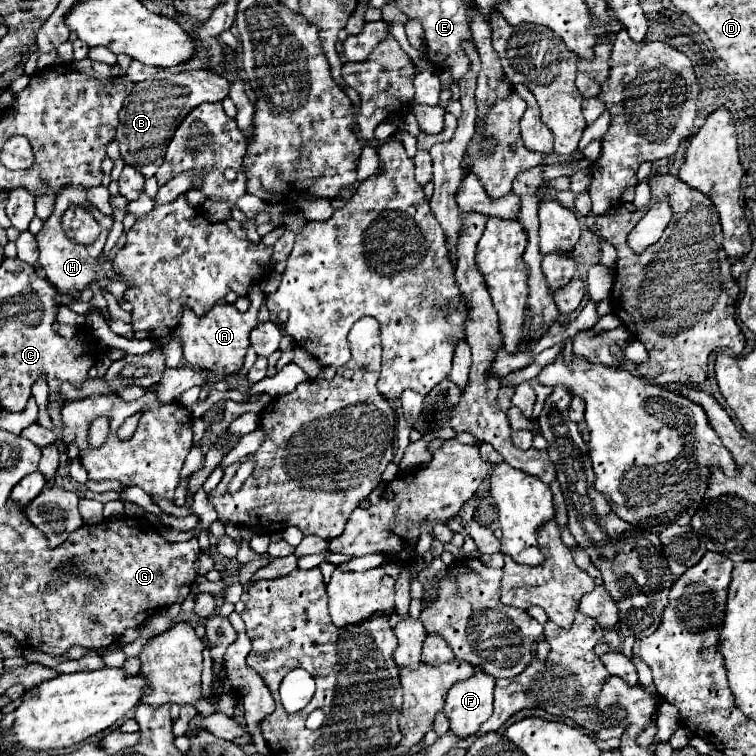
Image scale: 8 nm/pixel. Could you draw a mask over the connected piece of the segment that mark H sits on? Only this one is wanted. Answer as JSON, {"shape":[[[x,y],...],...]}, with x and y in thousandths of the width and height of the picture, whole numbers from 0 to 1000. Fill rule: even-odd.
{"shape":[[[82,246],[74,257],[74,267],[71,267],[71,280],[66,283],[66,288],[58,294],[56,304],[48,310],[48,317],[50,317],[50,331],[53,331],[53,341],[50,341],[50,349],[56,352],[56,357],[61,360],[61,368],[69,378],[74,378],[79,386],[101,386],[101,384],[111,384],[119,373],[127,373],[130,378],[140,378],[143,376],[143,368],[138,365],[138,357],[135,357],[135,347],[130,352],[124,352],[127,341],[132,339],[135,328],[138,328],[138,320],[140,320],[140,312],[151,296],[148,286],[140,286],[135,283],[132,278],[127,278],[116,265],[114,265],[114,249],[106,249],[106,246]],[[90,270],[106,270],[111,275],[119,275],[122,283],[127,283],[127,291],[132,294],[132,302],[135,302],[135,310],[132,310],[132,317],[127,317],[127,323],[122,323],[119,328],[111,328],[111,325],[103,325],[103,323],[95,323],[85,307],[82,307],[82,299],[79,299],[79,288],[85,283],[85,275],[90,275]]]}

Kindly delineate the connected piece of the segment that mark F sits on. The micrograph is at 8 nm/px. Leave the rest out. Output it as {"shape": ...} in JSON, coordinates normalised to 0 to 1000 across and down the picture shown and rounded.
{"shape":[[[627,881],[627,894],[603,902],[590,921],[587,942],[595,950],[595,963],[608,974],[632,968],[635,958],[651,944],[653,894]]]}

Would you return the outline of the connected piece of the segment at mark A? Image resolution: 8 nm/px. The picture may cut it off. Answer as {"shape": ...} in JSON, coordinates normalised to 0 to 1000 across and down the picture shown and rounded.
{"shape":[[[337,378],[337,382],[340,382],[340,397],[327,413],[315,413],[310,402],[283,402],[270,418],[259,418],[249,405],[241,407],[235,439],[241,450],[243,474],[257,487],[275,487],[283,489],[286,495],[312,495],[317,489],[317,481],[323,479],[325,471],[325,460],[331,455],[328,452],[331,437],[343,429],[340,414],[351,392],[344,378]]]}

